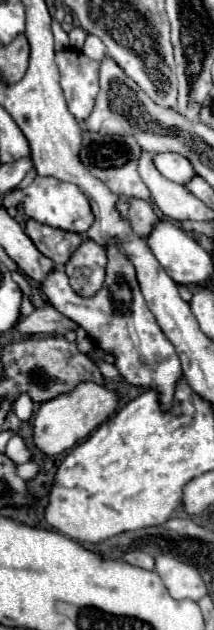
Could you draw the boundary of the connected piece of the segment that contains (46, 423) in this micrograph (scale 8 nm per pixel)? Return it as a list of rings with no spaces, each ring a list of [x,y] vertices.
[[[81,383],[73,393],[59,395],[47,403],[41,405],[41,409],[35,415],[33,421],[33,443],[37,449],[41,449],[45,455],[59,455],[75,447],[79,441],[89,437],[91,431],[95,431],[117,407],[119,397],[115,391],[97,385],[97,383]]]

